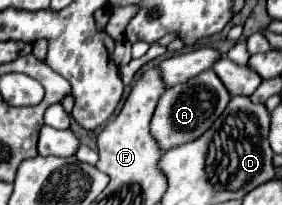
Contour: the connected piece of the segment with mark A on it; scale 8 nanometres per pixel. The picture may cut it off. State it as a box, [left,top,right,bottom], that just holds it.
[150,70,230,152]

